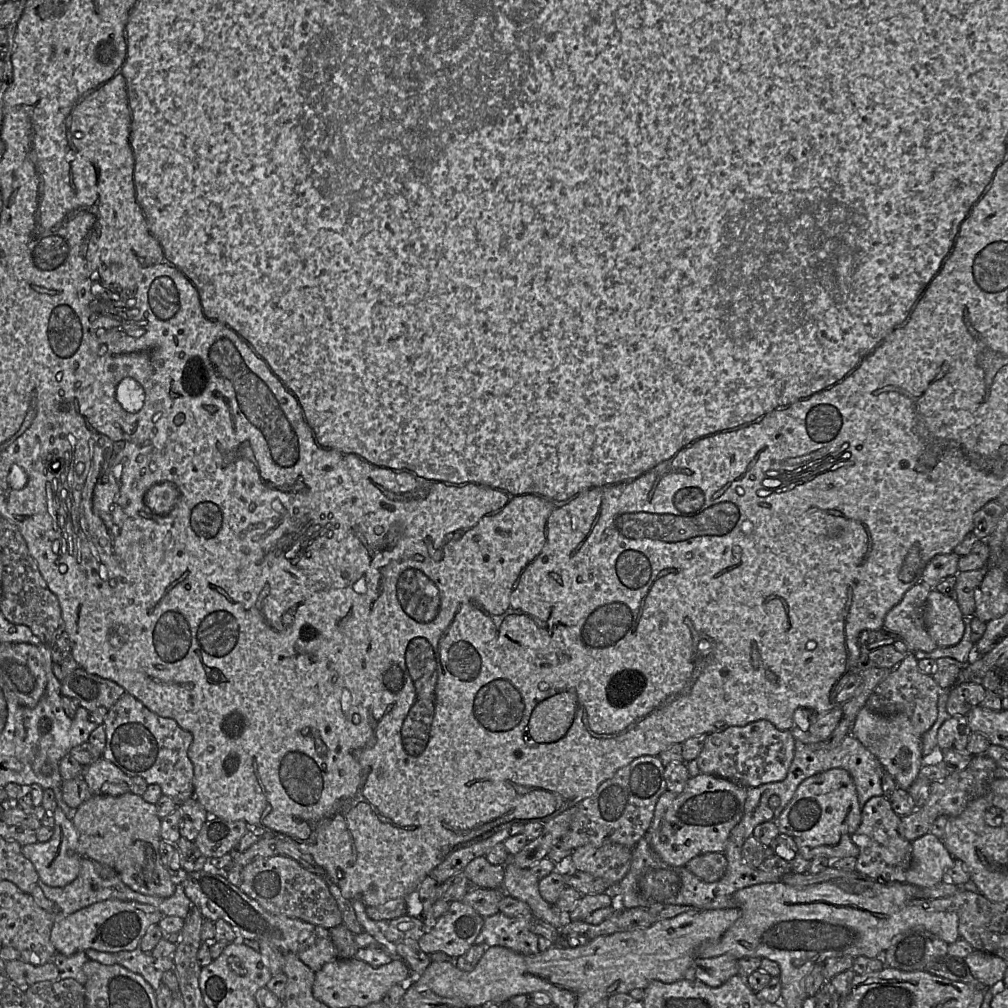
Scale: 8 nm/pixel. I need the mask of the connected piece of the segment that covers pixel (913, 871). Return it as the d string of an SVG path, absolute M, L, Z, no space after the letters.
M928 832L911 843L912 862L906 883L925 888L947 881L947 871L954 866L955 859L943 841Z

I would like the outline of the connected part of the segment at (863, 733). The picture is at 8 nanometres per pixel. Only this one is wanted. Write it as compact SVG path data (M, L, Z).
M865 705L856 716L851 734L878 758L884 770L895 780L897 787L908 790L916 781L924 764L922 735L917 733L906 714L880 714Z

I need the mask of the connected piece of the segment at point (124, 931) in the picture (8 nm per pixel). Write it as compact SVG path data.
M37 884L31 891L35 903L54 915L50 940L57 953L71 956L87 949L101 952L132 951L139 947L147 930L164 916L156 907L136 901L110 899L94 903L70 915L60 913L57 905L45 897Z

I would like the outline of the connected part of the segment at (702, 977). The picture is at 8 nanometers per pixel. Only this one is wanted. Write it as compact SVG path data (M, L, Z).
M731 954L713 958L696 958L692 968L696 979L710 987L717 987L738 974L738 959Z

